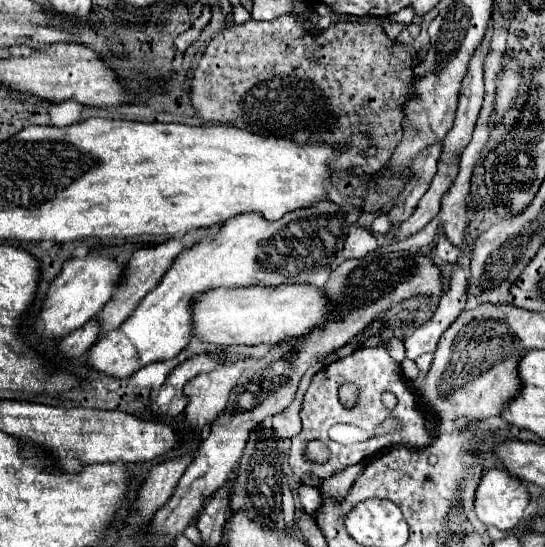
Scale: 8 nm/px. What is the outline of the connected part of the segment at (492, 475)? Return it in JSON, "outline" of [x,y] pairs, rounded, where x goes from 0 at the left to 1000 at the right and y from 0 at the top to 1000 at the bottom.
{"outline":[[[901,856],[886,867],[872,899],[872,940],[890,962],[941,969],[971,921],[971,899],[927,859]]]}

